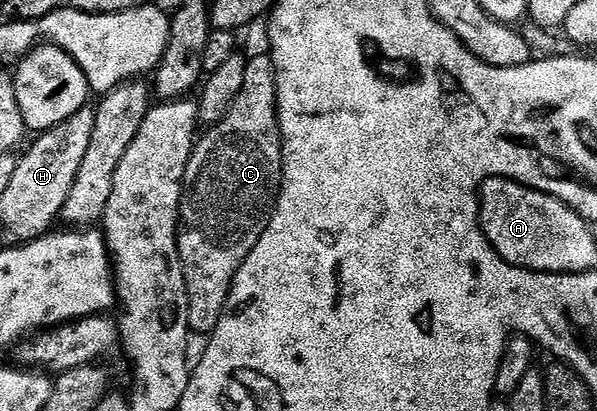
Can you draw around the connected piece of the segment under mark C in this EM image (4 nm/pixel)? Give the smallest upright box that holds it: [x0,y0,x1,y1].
[176,56,284,335]

